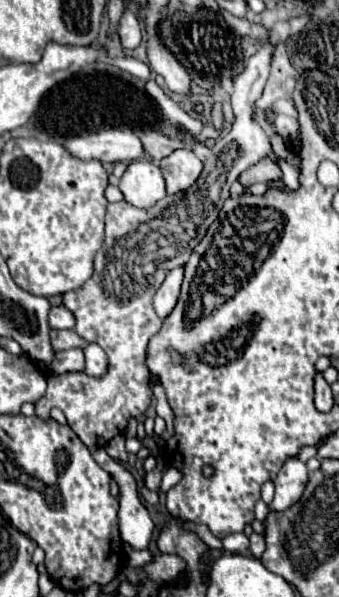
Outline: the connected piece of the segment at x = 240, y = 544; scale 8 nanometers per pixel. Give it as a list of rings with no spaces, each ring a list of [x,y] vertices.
[[[241,532],[227,534],[221,542],[223,544],[223,550],[233,553],[243,553],[249,548],[249,538],[245,534],[241,534]]]

